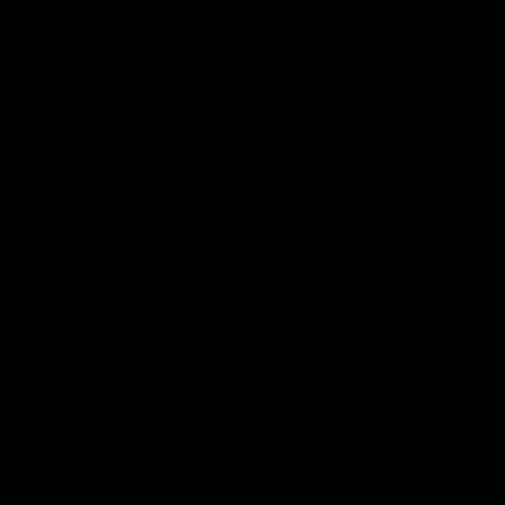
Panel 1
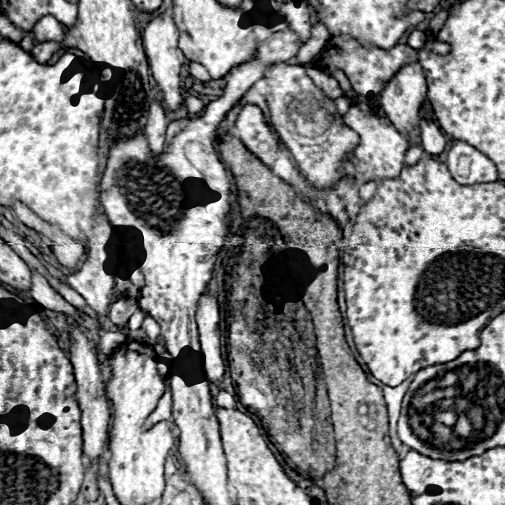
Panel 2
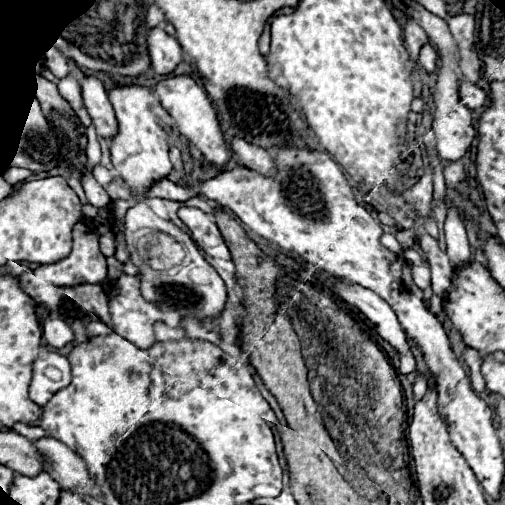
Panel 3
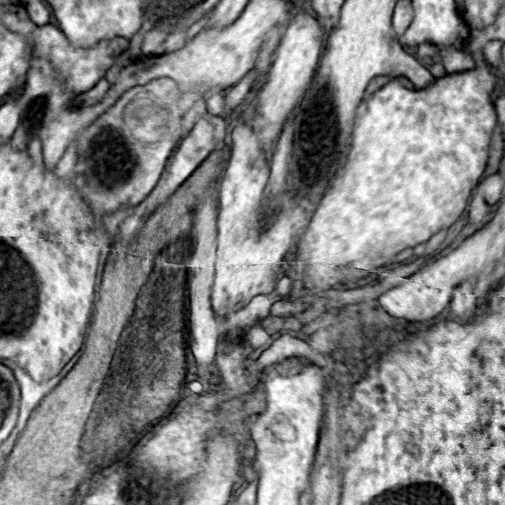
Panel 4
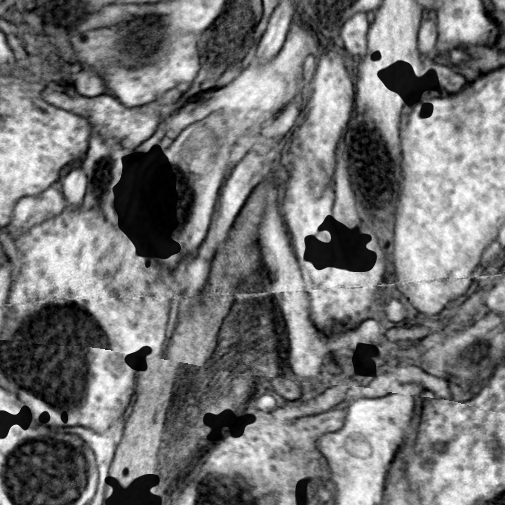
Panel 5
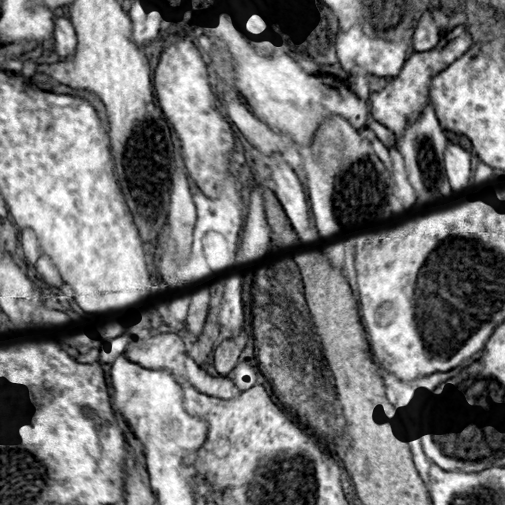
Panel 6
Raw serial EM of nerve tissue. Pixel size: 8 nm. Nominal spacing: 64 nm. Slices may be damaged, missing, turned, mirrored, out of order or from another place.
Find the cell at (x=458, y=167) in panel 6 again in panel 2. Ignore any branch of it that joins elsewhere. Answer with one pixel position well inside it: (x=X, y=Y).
(x=433, y=141)

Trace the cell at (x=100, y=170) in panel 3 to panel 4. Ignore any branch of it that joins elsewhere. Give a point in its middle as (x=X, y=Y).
(x=174, y=40)

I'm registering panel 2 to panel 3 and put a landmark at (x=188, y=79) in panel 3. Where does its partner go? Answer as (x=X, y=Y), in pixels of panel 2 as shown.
(x=147, y=34)

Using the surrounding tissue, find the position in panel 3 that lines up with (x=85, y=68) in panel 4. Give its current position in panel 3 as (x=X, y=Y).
(x=89, y=266)

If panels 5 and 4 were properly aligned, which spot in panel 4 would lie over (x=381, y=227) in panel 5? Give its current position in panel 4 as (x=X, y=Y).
(x=299, y=215)

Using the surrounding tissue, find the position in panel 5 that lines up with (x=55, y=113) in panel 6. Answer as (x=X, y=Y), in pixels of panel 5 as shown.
(x=448, y=115)

